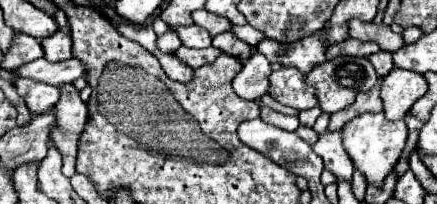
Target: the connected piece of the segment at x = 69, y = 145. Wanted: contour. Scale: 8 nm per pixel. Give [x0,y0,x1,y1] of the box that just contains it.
[51,85,87,177]

